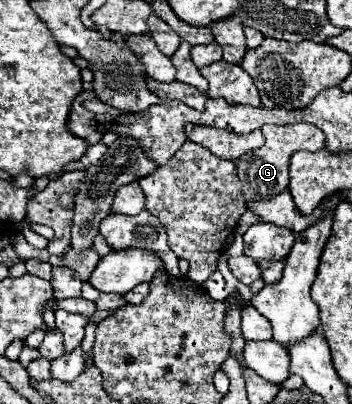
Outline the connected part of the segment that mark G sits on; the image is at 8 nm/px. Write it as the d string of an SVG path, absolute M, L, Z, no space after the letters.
M265 124L261 130L265 136L265 146L251 150L249 154L243 154L239 160L235 160L235 166L239 170L239 180L243 184L243 192L247 200L267 200L277 196L289 186L289 160L293 152L299 150L317 152L325 148L323 132L309 124L289 124L289 126Z

